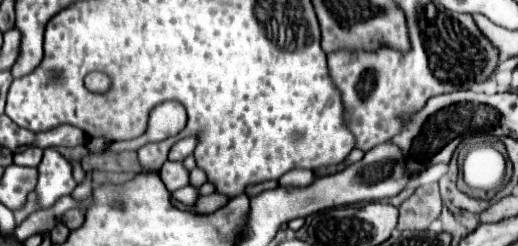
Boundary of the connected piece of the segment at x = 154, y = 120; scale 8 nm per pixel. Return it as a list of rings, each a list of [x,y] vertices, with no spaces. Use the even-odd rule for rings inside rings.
[[[162,102],[150,112],[148,130],[140,138],[128,140],[124,150],[138,150],[146,145],[146,142],[166,140],[170,136],[176,136],[184,126],[186,126],[184,106],[180,102]]]

